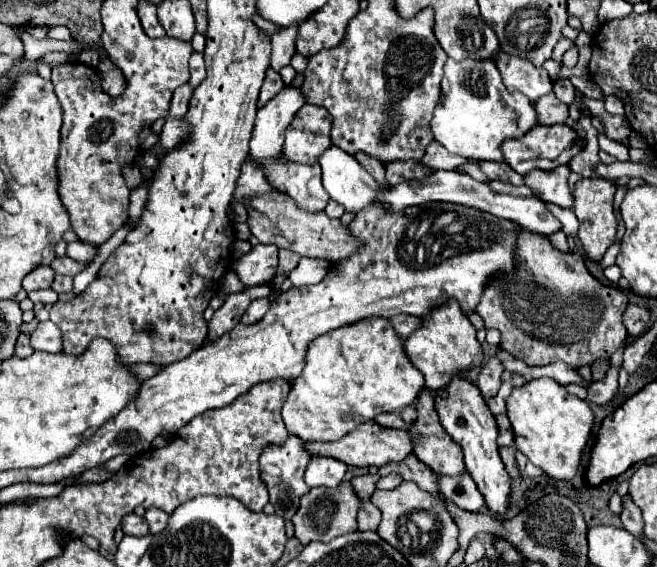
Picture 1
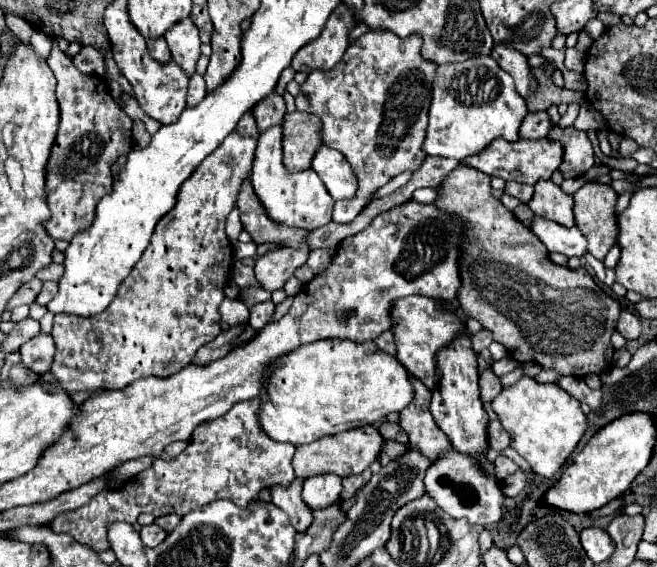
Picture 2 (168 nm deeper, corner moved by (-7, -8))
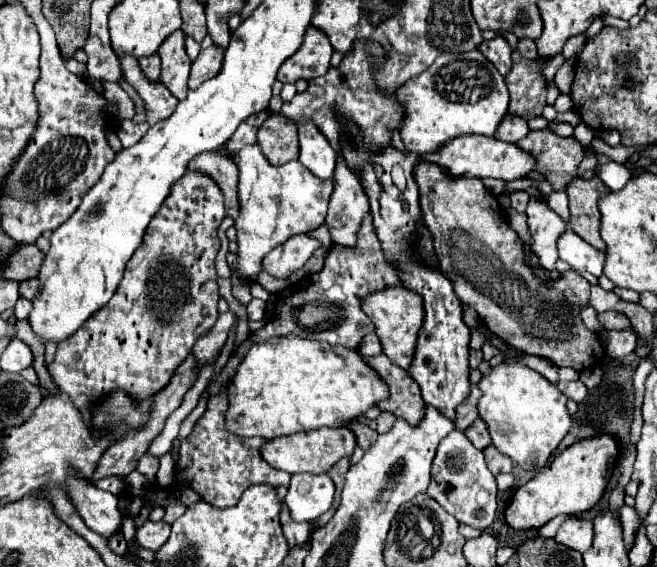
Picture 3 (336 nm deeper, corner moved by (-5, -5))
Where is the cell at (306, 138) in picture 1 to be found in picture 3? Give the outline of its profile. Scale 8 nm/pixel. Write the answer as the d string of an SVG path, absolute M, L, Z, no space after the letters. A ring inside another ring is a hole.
M280 115L268 117L258 129L258 145L264 153L264 157L274 165L284 165L284 163L296 159L298 157L298 131L294 131L294 121L280 117Z

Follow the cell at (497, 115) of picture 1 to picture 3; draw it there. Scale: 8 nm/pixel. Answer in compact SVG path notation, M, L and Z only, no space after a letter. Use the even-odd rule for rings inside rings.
M466 51L466 53L452 53L452 55L440 55L422 75L406 81L398 93L398 103L404 107L404 121L400 127L400 139L406 147L406 151L414 151L418 155L434 153L440 143L446 143L458 135L494 135L498 123L506 117L506 107L510 101L508 87L504 83L504 77L498 73L498 69L478 51Z

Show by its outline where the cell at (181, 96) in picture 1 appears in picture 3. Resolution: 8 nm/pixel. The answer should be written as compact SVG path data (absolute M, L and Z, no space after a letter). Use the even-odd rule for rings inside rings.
M216 45L202 49L200 55L196 57L196 61L192 63L188 87L194 89L194 87L202 85L206 79L212 79L214 75L218 75L218 71L222 67L222 59L224 59L224 49L220 49Z

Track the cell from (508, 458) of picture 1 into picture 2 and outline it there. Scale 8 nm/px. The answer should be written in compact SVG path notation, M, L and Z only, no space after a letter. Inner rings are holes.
M498 454L498 458L494 460L494 464L496 464L496 476L498 476L500 480L508 478L510 474L514 474L514 472L518 470L518 464L516 464L514 460L502 456L502 454Z

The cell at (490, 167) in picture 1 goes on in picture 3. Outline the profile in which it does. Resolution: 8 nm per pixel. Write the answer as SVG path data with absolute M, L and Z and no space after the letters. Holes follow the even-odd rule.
M514 191L514 193L510 195L510 207L512 207L514 211L518 211L518 213L524 213L524 211L526 211L528 201L530 201L530 197L528 197L528 193L524 193L524 191Z

